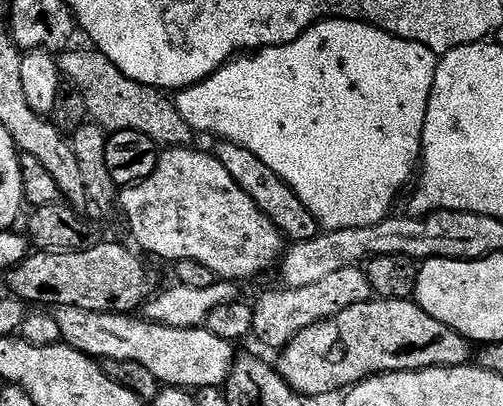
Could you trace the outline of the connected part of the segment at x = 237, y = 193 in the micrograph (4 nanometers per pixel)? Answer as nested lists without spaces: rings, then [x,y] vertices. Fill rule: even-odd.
[[[195,146],[166,149],[159,157],[157,170],[153,170],[153,174],[141,183],[124,187],[117,204],[121,212],[123,208],[123,216],[127,219],[127,228],[131,231],[132,238],[140,244],[138,247],[148,257],[160,256],[169,262],[199,262],[223,282],[251,280],[254,276],[269,271],[274,264],[276,267],[285,251],[283,233],[277,230],[277,226],[273,226],[257,202],[253,202],[253,198],[249,198],[249,194],[237,186],[233,174],[221,166],[214,154],[210,151],[198,152]]]

